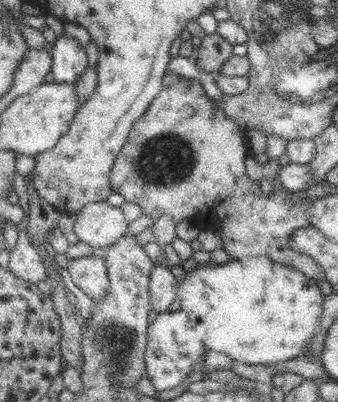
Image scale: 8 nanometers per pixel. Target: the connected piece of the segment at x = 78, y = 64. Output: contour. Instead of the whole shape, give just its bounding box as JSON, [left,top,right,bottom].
[50,32,88,84]

